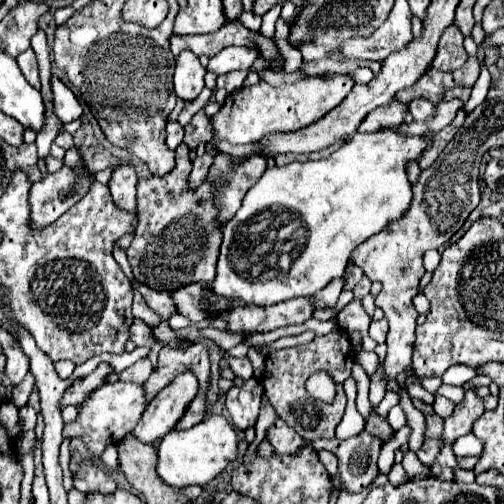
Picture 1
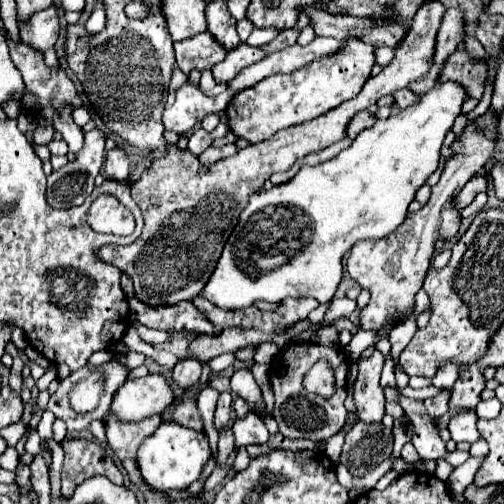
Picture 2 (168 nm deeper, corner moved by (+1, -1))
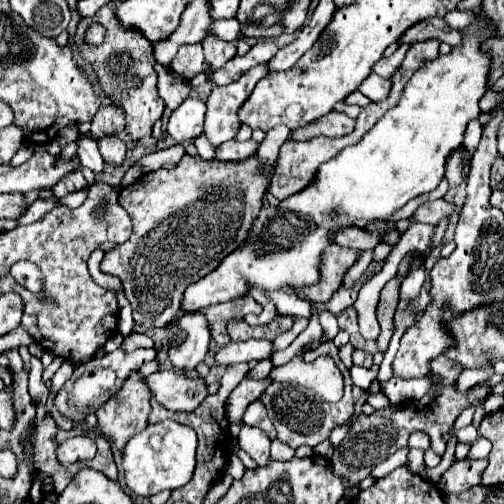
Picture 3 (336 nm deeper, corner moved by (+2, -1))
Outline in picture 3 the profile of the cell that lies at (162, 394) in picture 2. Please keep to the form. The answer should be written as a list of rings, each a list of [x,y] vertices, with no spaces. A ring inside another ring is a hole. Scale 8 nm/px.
[[[175,369],[151,373],[145,377],[145,385],[157,403],[169,411],[193,411],[207,397],[207,385],[203,379],[185,377]]]

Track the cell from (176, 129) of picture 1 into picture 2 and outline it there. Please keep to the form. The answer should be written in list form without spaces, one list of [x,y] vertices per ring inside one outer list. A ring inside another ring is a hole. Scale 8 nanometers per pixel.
[[[186,83],[176,91],[174,105],[164,111],[164,127],[176,133],[190,133],[206,115],[224,111],[232,95],[228,89],[216,97],[208,97],[198,87]]]

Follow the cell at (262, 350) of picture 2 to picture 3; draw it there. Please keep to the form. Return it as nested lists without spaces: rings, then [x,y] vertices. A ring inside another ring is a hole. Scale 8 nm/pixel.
[[[263,359],[249,371],[249,377],[255,380],[263,380],[268,377],[272,367],[271,359]]]

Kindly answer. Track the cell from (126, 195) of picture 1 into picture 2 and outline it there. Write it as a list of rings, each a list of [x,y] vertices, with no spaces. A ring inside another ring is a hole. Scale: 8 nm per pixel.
[[[114,147],[106,153],[106,161],[104,161],[104,169],[106,173],[114,179],[114,181],[128,181],[130,175],[130,159],[124,153],[124,149]]]

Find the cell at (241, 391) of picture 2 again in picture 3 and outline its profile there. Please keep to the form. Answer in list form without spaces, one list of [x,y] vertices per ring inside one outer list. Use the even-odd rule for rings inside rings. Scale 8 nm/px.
[[[255,399],[249,403],[245,417],[243,417],[243,423],[253,425],[253,427],[261,427],[269,435],[269,439],[275,439],[275,427],[273,427],[271,419],[267,417],[267,409],[261,399]]]

